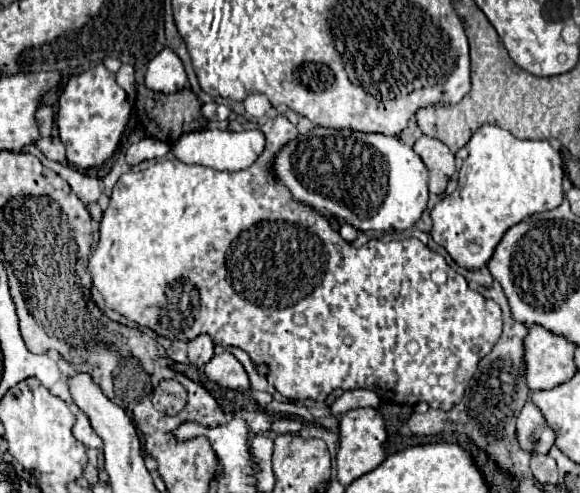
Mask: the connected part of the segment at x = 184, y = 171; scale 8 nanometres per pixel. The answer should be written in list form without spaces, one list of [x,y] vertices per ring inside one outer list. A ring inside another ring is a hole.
[[[278,115],[274,119],[268,119],[262,125],[256,123],[238,123],[230,121],[228,125],[230,131],[246,131],[246,129],[260,129],[266,135],[266,147],[262,155],[252,163],[248,169],[234,171],[234,173],[224,173],[224,171],[214,171],[210,167],[202,165],[186,165],[178,159],[170,161],[158,161],[150,165],[146,171],[128,171],[124,173],[118,183],[112,189],[108,209],[102,213],[100,219],[100,239],[96,249],[90,255],[90,275],[94,287],[100,291],[104,297],[106,307],[118,311],[120,315],[128,317],[130,321],[136,321],[142,327],[148,327],[156,331],[158,335],[170,339],[170,341],[192,341],[200,333],[206,333],[212,337],[216,345],[222,347],[240,347],[250,355],[254,363],[266,363],[270,377],[268,383],[276,387],[278,393],[282,393],[288,399],[314,399],[314,401],[324,401],[334,389],[370,389],[374,391],[384,403],[400,403],[400,405],[416,405],[420,401],[426,401],[434,409],[450,411],[454,405],[460,403],[464,389],[472,375],[478,369],[478,363],[484,355],[488,355],[494,347],[494,343],[500,339],[502,333],[502,315],[498,303],[492,299],[486,299],[478,291],[472,291],[468,287],[468,281],[456,273],[446,259],[432,251],[428,245],[424,245],[420,239],[410,237],[410,239],[400,239],[400,241],[380,241],[372,239],[360,249],[352,247],[348,241],[340,237],[338,231],[334,231],[328,223],[326,217],[318,215],[312,207],[306,207],[298,201],[292,199],[290,191],[278,183],[270,175],[270,161],[278,149],[298,137],[298,129],[284,117]],[[442,269],[448,275],[448,281],[444,285],[436,285],[430,279],[430,273]],[[186,281],[192,283],[196,289],[186,289]],[[294,313],[304,313],[306,315],[306,325],[296,325],[292,321]]]

